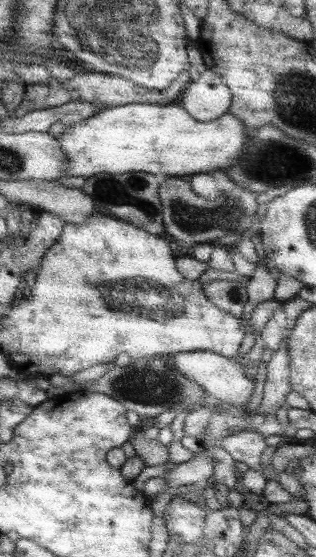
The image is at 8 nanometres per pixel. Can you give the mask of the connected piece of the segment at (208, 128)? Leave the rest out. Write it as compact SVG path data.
M131 103L97 111L87 120L67 126L58 142L66 155L67 177L91 177L97 173L165 173L193 175L226 171L246 151L245 125L225 114L213 121L196 121L180 105Z

